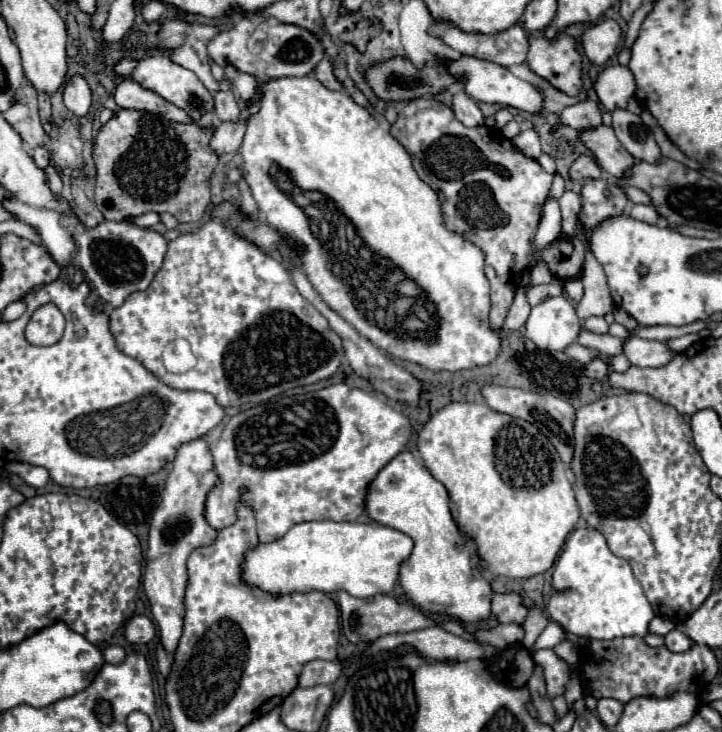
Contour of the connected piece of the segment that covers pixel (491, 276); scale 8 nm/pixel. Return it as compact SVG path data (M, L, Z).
M415 98L401 108L397 122L391 126L389 134L411 154L413 168L417 176L427 182L439 196L443 222L447 230L461 234L465 240L475 244L485 254L485 276L491 284L491 310L489 326L493 330L503 326L505 314L513 302L515 290L519 288L521 274L531 266L531 240L537 232L541 200L545 200L547 190L553 184L553 174L547 174L537 160L523 156L513 148L497 128L475 126L467 128L455 120L453 110L435 98Z

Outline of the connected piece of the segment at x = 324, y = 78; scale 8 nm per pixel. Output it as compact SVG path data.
M323 58L323 62L319 62L319 66L315 70L315 78L329 90L343 90L343 84L337 80L335 68L329 58Z

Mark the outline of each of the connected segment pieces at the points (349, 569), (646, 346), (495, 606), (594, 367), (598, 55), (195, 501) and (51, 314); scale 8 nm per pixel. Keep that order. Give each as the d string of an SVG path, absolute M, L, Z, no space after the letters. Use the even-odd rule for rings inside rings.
M301 522L289 528L289 532L269 544L257 544L249 548L241 562L241 580L249 586L261 588L267 594L297 594L319 590L323 594L345 590L357 598L371 598L375 594L387 594L393 590L399 576L399 562L411 554L413 540L403 532L381 526L377 522L357 524L357 522Z
M637 336L625 340L623 354L631 362L631 366L639 366L639 368L663 366L675 356L675 352L671 352L665 342L643 340L643 338L637 338Z
M495 592L491 600L491 618L499 624L523 624L529 614L529 608L523 604L523 598L515 592Z
M599 358L589 362L589 364L585 364L585 368L583 368L583 374L587 378L593 378L593 380L603 380L607 376L607 372L609 372L609 366Z
M601 20L597 24L591 24L581 36L583 54L593 64L601 66L615 54L619 38L621 38L621 28L615 20Z
M197 438L197 440L183 444L177 452L177 458L173 460L173 470L167 478L163 498L149 526L149 550L147 550L143 586L151 602L153 618L159 626L161 644L165 652L171 656L175 654L179 646L179 638L183 634L187 558L195 548L211 544L217 534L217 530L213 530L203 518L205 496L215 484L217 484L217 476L213 474L213 458L211 458L207 442L203 438Z
M47 304L47 306L37 308L33 318L29 320L25 336L31 344L49 346L49 344L55 344L63 336L63 330L65 330L63 314L59 312L57 306Z

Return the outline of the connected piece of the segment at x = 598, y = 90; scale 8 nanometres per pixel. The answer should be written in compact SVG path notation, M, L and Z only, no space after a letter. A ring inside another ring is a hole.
M609 66L603 72L599 72L593 88L599 102L609 112L625 108L627 102L635 96L635 80L625 66Z

